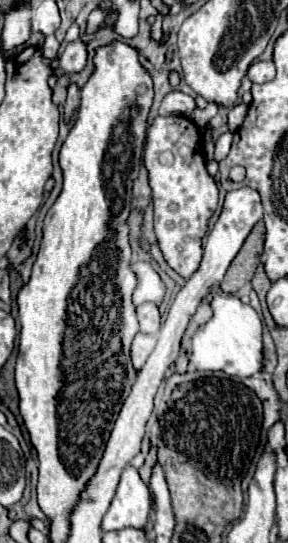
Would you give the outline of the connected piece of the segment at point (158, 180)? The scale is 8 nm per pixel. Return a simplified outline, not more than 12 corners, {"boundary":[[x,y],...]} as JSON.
{"boundary":[[186,116],[148,128],[154,230],[190,278],[218,206],[202,134]]}

